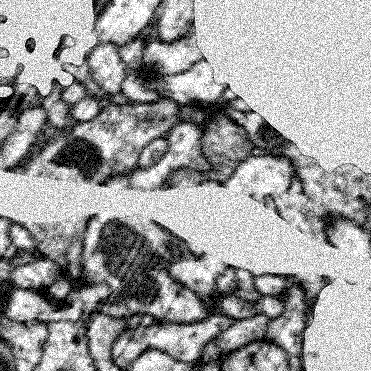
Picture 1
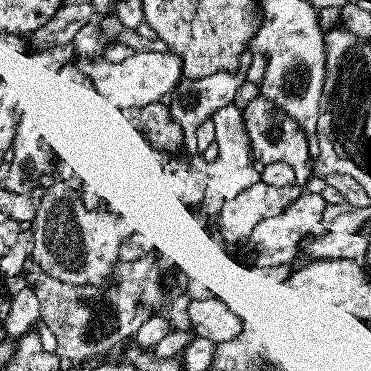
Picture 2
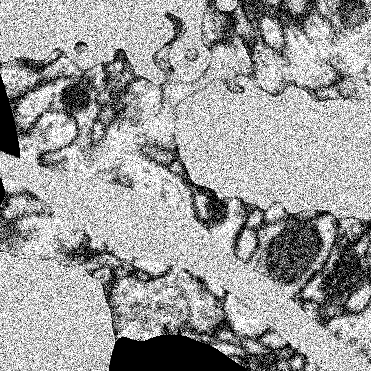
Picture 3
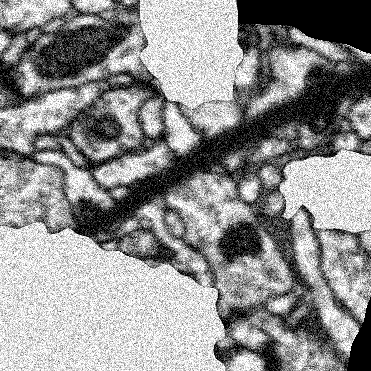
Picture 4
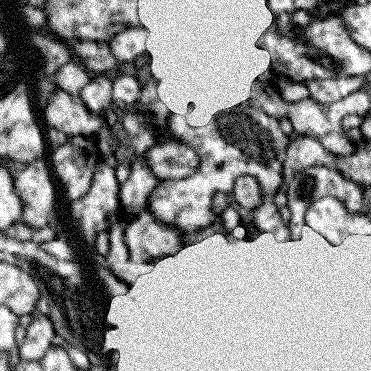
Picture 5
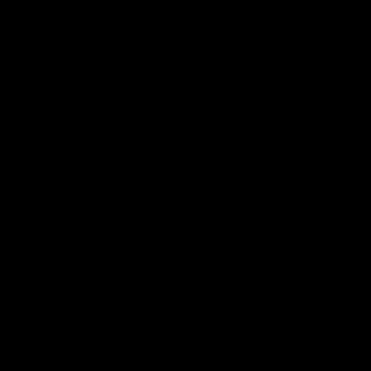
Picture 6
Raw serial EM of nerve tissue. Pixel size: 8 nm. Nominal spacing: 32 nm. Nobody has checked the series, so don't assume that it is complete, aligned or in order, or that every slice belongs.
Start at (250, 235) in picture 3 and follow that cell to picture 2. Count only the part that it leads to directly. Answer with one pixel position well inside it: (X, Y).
(254, 74)

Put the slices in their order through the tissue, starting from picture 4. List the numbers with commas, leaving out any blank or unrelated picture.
4, 1, 2, 5, 3

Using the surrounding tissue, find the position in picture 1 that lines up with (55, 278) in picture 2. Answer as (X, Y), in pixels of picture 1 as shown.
(85, 248)

